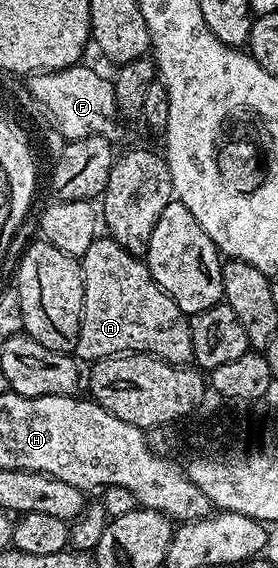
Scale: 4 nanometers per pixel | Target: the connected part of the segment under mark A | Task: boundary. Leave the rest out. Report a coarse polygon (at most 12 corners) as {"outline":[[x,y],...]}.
{"outline":[[110,237],[81,257],[74,354],[190,364],[188,316]]}

